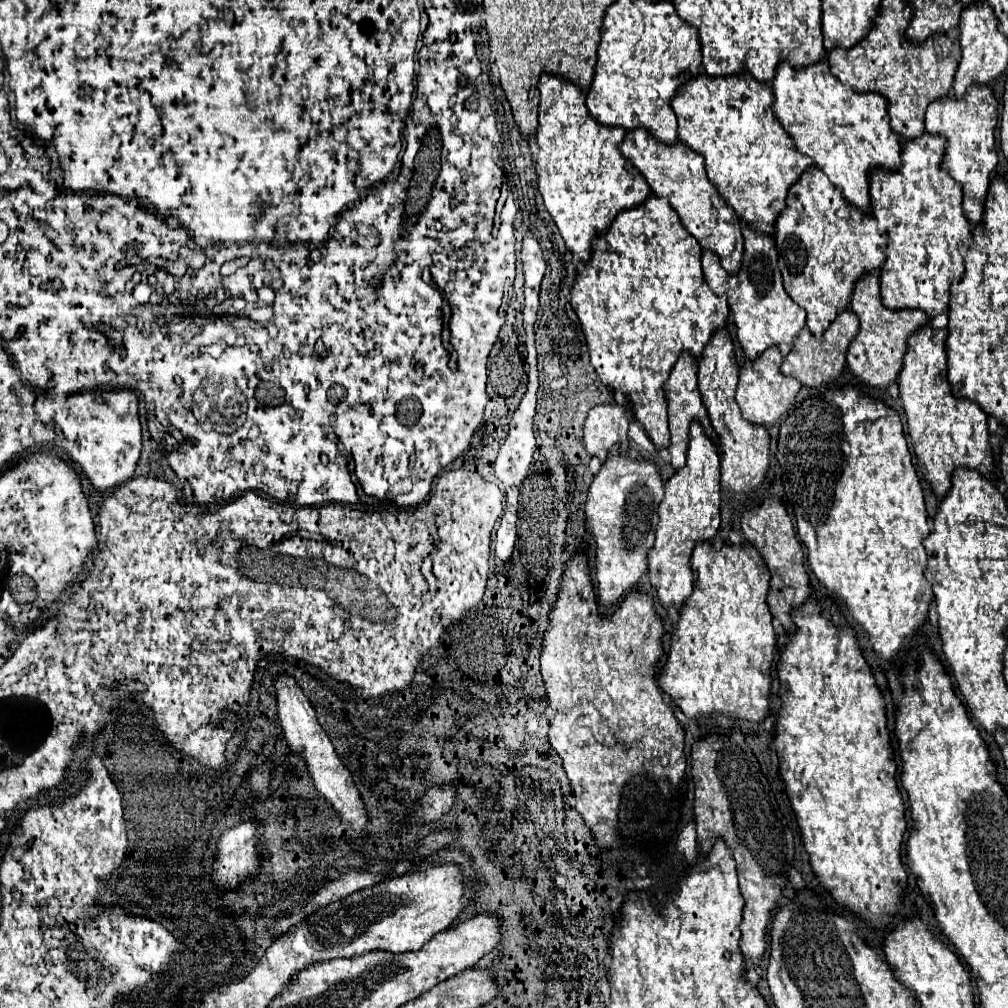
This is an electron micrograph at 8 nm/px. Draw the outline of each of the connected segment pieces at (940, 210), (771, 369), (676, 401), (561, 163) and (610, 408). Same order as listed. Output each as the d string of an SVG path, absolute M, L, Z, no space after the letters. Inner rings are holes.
M924 133L922 137L916 137L916 139L910 139L910 141L906 141L904 143L904 147L902 147L902 165L898 167L898 169L876 169L876 171L870 171L870 175L868 175L868 179L870 179L870 208L869 212L862 213L872 213L874 215L874 219L876 219L876 225L888 225L888 233L886 232L886 263L880 267L880 269L872 269L872 272L878 274L880 281L880 293L882 303L888 307L888 309L922 309L928 317L936 317L938 313L944 313L944 311L948 311L948 303L950 303L950 285L952 285L952 281L954 281L954 277L956 277L956 271L960 271L962 267L964 267L964 251L968 251L970 249L970 245L972 245L972 225L970 225L970 221L966 219L966 215L964 215L964 209L962 209L962 189L960 189L960 185L956 185L956 181L952 181L952 177L950 177L950 173L948 171L944 171L942 169L942 159L944 159L944 149L946 149L946 137L940 137L940 135L932 135L932 133Z
M778 347L766 349L756 361L746 361L746 365L740 371L740 381L736 387L736 401L742 409L744 419L762 425L762 427L772 427L786 411L796 407L796 395L802 387L802 383L794 377L786 377L780 373L780 363L782 363L782 353Z
M682 353L680 359L676 361L676 365L672 367L672 373L664 385L664 395L666 395L666 403L668 403L668 423L670 423L670 445L668 445L668 451L670 451L670 457L672 457L672 467L674 469L680 469L684 467L684 461L686 461L686 449L688 449L688 427L690 427L690 421L698 419L702 423L702 427L706 429L708 437L716 443L716 433L710 425L710 419L708 419L708 413L706 413L706 407L702 403L702 397L700 397L700 391L698 391L698 385L696 385L696 359L690 355L690 353Z
M542 73L540 83L540 105L538 105L538 155L536 155L536 173L538 173L538 189L544 197L544 205L552 215L554 223L558 225L568 249L576 253L582 261L588 261L592 251L592 239L596 233L604 233L614 217L630 207L640 205L648 199L650 187L642 173L622 157L620 141L624 139L626 131L622 127L600 125L586 109L584 93L574 83L560 79L552 73Z
M602 403L590 409L584 421L584 443L590 455L596 455L604 461L612 445L618 443L622 451L628 449L628 425L634 421L630 411L630 403Z

